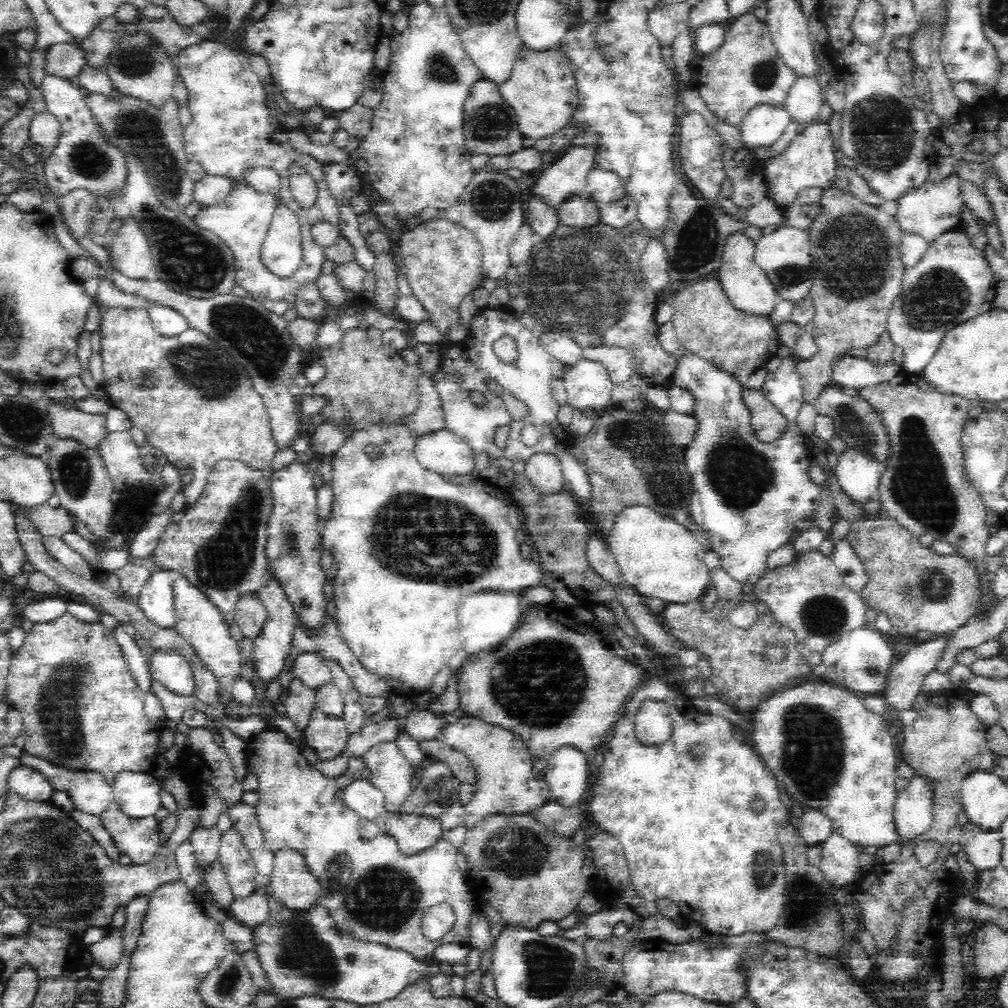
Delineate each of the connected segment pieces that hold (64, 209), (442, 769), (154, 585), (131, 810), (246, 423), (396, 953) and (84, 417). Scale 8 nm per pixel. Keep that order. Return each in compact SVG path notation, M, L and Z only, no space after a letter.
M74 188L64 200L56 200L56 204L60 208L60 214L66 218L66 226L70 228L72 236L84 238L94 214L92 192L84 188Z
M428 762L422 782L402 806L402 812L426 816L426 818L440 818L454 802L458 802L460 794L460 780L454 776L450 766Z
M156 572L144 584L136 606L142 616L158 630L174 630L176 626L176 606L174 606L174 580L170 572Z
M122 772L110 782L112 802L116 802L122 814L134 822L156 816L160 810L160 786L154 782L150 774L134 774Z
M98 296L92 300L92 304L100 310L98 332L102 344L100 356L104 362L102 388L108 392L110 404L124 410L132 418L132 424L146 432L146 444L166 454L168 464L174 464L176 468L192 468L192 482L182 488L186 506L200 500L210 474L222 460L238 460L254 470L266 470L270 466L276 448L268 438L268 414L264 412L260 398L252 392L244 370L236 366L228 352L194 328L186 328L176 336L158 334L148 308L114 306L102 310L102 304L96 300Z
M270 898L270 918L266 924L254 928L254 934L262 968L270 976L274 988L272 994L280 996L282 1004L292 998L324 996L354 1002L358 1006L374 1006L392 1002L410 986L434 978L426 962L418 962L406 952L380 944L364 944L338 934L324 906L306 914L296 914Z
M50 404L52 428L58 440L76 440L90 450L96 450L108 430L108 414L82 414Z

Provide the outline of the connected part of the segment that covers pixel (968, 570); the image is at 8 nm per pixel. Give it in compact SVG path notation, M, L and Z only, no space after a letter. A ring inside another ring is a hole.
M868 516L866 520L852 524L846 542L850 542L854 554L858 556L858 560L862 560L862 566L868 574L868 586L860 594L860 598L868 604L870 610L874 608L878 612L886 612L892 628L898 634L916 636L918 632L930 632L938 638L954 636L960 628L968 626L970 622L976 622L978 616L980 620L986 616L978 566L960 556L938 556L932 548L924 548L918 536L908 532L900 522L882 516ZM906 590L910 590L912 594L906 596Z

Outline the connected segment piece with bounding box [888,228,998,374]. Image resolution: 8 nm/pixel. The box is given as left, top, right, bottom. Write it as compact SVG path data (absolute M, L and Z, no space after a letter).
M962 228L938 234L924 256L908 266L902 274L902 292L894 300L888 332L892 342L904 350L902 370L906 374L922 374L934 360L936 350L948 330L960 326L980 314L994 310L998 282L990 262L976 250Z

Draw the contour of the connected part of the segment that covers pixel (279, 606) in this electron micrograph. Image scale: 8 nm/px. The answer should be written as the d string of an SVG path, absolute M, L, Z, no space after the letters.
M268 572L264 586L256 592L258 602L264 606L268 614L268 622L260 634L260 638L254 640L254 662L256 662L256 674L264 684L270 684L272 680L280 678L280 674L286 668L286 658L290 658L292 644L294 644L294 626L298 622L296 608L292 608L292 602L288 600L284 588L280 586L280 580Z

